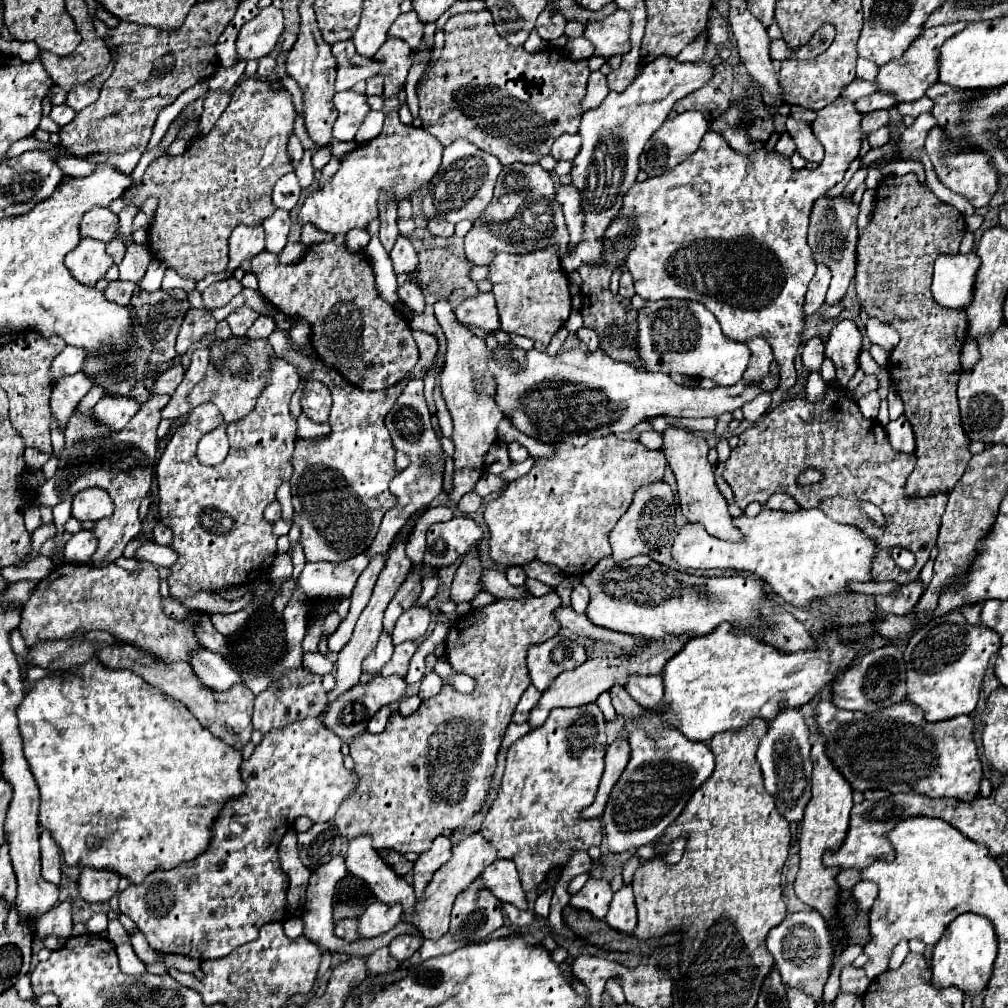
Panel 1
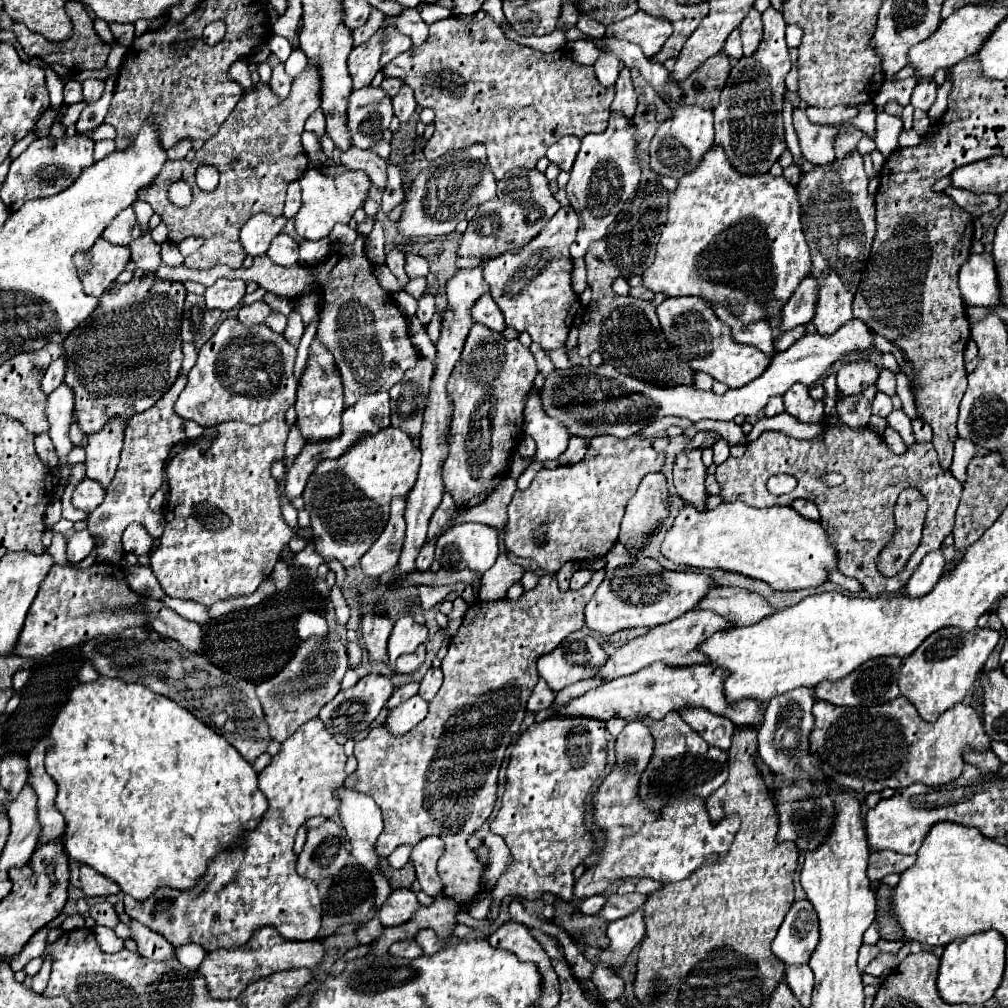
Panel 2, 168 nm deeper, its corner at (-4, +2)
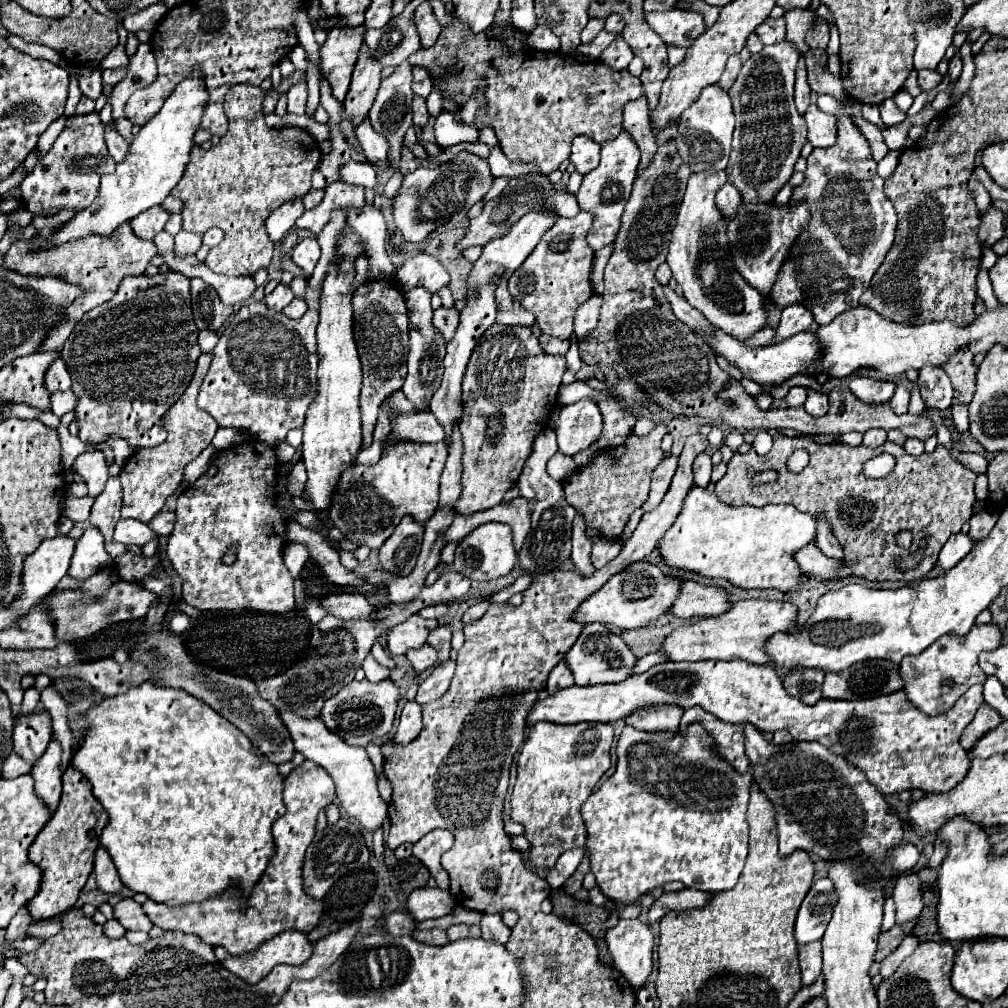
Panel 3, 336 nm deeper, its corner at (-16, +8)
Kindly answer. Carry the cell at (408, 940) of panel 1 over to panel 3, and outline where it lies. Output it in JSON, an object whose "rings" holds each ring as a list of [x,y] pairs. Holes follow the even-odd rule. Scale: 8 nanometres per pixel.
{"rings":[[[456,924],[448,928],[448,938],[450,940],[462,940],[462,938],[480,938],[480,926],[466,926],[466,924]]]}

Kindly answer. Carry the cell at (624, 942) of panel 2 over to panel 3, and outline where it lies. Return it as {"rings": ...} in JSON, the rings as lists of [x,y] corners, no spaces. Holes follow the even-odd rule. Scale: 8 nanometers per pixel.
{"rings":[[[620,920],[606,932],[606,942],[614,956],[614,966],[632,988],[642,988],[652,972],[654,936],[650,926],[640,920]]]}

